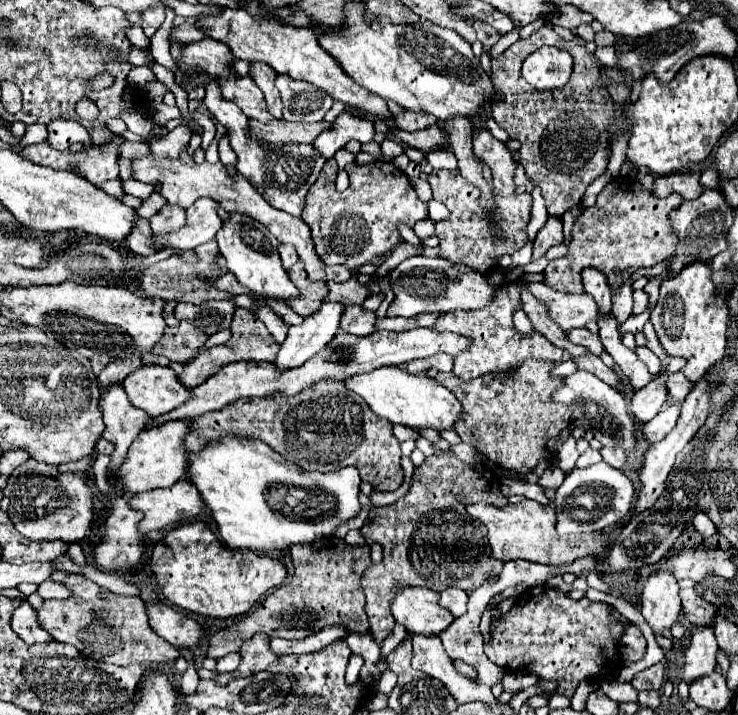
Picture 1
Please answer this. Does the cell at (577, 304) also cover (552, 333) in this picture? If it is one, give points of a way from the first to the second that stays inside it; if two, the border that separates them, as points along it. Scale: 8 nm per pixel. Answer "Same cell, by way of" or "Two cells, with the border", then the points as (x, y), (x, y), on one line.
Two cells, with the border (524, 286), (530, 291), (530, 296), (535, 296), (535, 299), (546, 307), (550, 320), (553, 320), (554, 324), (557, 324), (558, 328), (565, 332)

